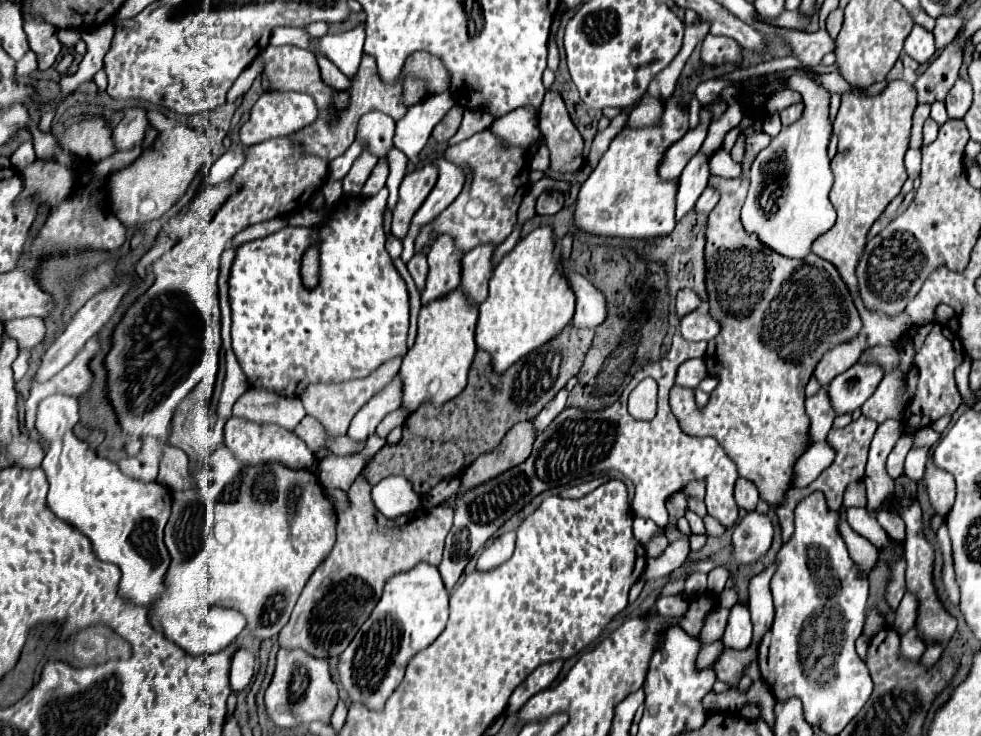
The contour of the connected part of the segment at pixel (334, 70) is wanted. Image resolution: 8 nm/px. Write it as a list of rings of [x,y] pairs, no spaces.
[[[322,54],[316,55],[321,76],[323,81],[338,91],[346,91],[350,88],[351,83],[347,78],[328,58]]]

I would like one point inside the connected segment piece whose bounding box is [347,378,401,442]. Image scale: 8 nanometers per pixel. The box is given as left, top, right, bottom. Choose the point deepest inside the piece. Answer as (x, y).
(363, 424)

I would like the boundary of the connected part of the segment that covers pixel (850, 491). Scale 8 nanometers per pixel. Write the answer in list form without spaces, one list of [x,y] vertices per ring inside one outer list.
[[[851,482],[845,490],[845,500],[843,500],[843,506],[851,508],[851,506],[857,506],[857,508],[865,508],[867,504],[859,504],[859,482]]]

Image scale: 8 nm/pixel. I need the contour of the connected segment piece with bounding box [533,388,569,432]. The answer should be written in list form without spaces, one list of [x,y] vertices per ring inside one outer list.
[[[563,388],[563,390],[559,390],[557,392],[557,396],[541,410],[541,414],[537,414],[537,418],[533,420],[533,424],[535,424],[535,430],[537,432],[541,432],[541,430],[545,430],[551,422],[553,422],[553,418],[567,406],[567,396],[569,396],[569,392]]]

